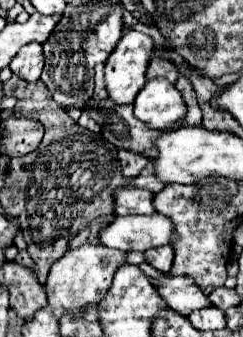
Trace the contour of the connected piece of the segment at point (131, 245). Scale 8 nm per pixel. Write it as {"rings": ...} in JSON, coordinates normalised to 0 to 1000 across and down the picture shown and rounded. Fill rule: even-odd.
{"rings":[[[663,632],[630,638],[523,638],[416,685],[407,715],[440,733],[498,745],[605,745],[704,721],[712,662]]]}

